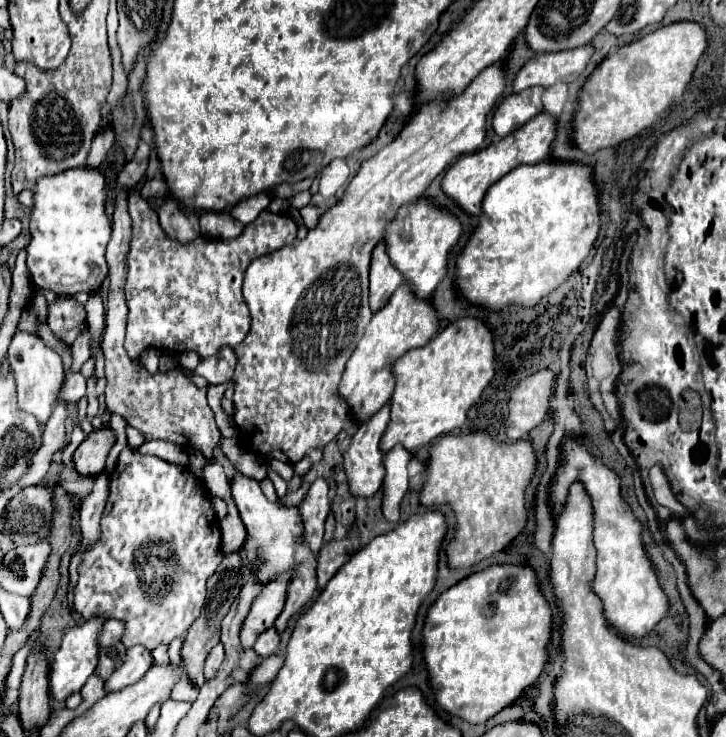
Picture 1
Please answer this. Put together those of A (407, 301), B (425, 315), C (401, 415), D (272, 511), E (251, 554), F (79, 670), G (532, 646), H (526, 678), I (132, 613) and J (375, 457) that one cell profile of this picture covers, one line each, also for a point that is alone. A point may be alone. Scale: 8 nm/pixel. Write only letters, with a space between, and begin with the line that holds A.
A B
C
D E
F
G H
I
J

